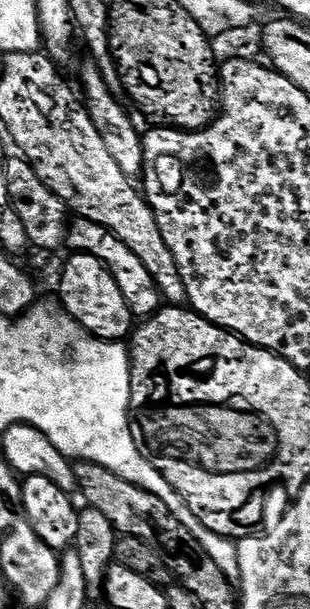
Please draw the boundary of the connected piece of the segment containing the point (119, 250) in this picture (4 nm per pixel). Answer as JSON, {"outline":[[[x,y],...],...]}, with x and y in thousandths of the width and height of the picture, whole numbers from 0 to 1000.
{"outline":[[[242,356],[216,371],[210,402],[232,417],[294,419],[335,433],[339,440],[377,458],[377,471],[390,471],[390,484],[403,484],[403,498],[416,498],[426,522],[471,524],[513,512],[529,491],[513,483],[494,452],[481,452],[468,432],[455,432],[455,425],[442,425],[442,419],[429,419],[429,412],[416,412],[416,406],[390,399],[377,386],[365,386],[365,379],[326,373],[326,366],[300,366],[271,356]]]}

